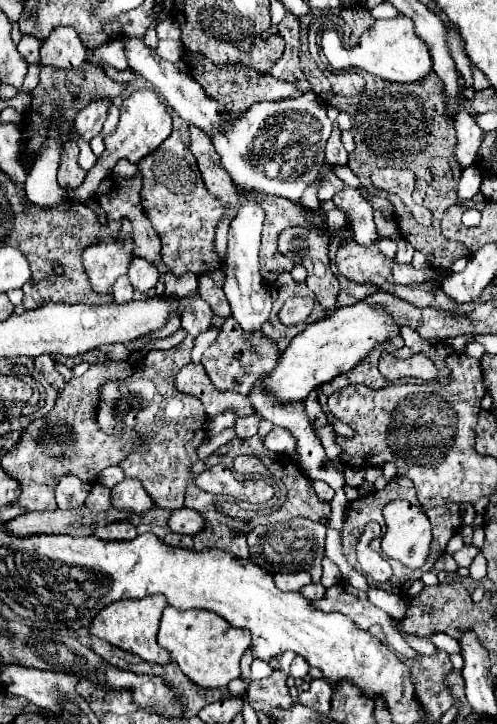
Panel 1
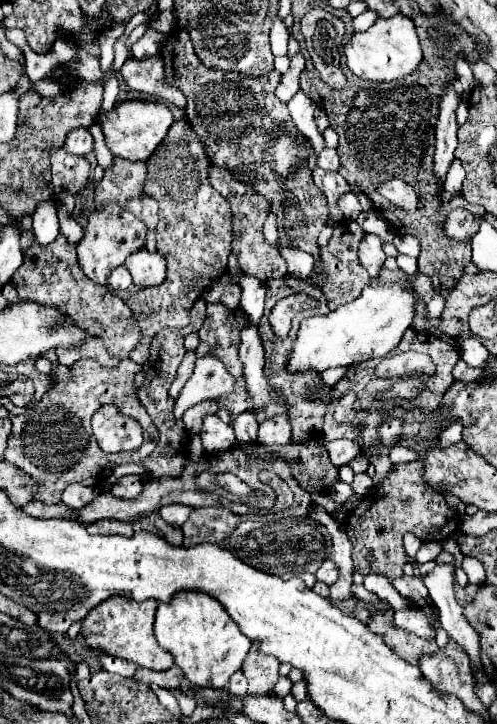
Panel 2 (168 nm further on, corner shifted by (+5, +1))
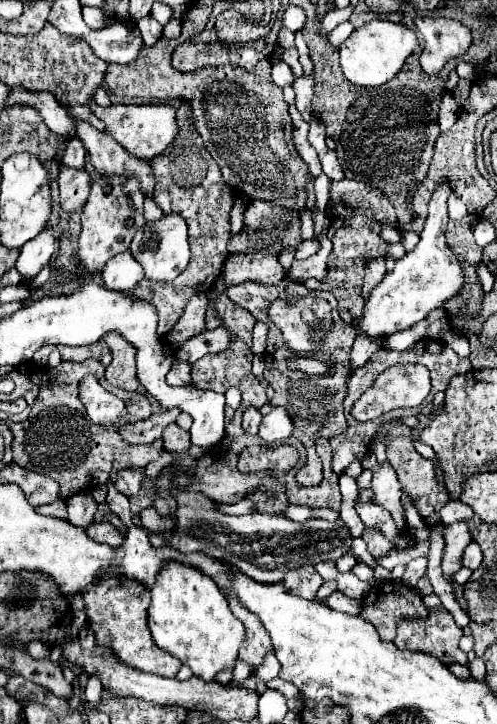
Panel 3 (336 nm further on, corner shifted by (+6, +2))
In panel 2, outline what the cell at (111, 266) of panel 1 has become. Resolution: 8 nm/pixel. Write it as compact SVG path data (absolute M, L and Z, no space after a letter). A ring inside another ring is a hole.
M109 204L101 212L93 212L89 216L85 236L77 244L77 258L83 274L95 284L105 284L111 270L123 266L123 262L135 250L145 246L145 236L147 236L145 224L139 218L135 218L129 210L123 210L121 206Z

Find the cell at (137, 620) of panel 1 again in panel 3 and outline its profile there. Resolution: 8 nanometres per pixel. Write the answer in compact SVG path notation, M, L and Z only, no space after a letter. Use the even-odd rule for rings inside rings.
M102 579L98 585L90 587L84 593L86 615L90 627L96 633L96 645L110 647L118 659L134 669L142 669L146 673L154 673L160 677L176 677L182 667L182 661L172 657L170 653L158 649L148 629L148 605L150 593L138 581L118 581L118 579Z

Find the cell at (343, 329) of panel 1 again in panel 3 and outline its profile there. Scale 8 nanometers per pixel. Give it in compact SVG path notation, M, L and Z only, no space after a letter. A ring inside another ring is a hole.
M440 183L430 199L430 215L426 219L424 231L420 233L420 243L412 253L406 253L402 259L398 259L396 267L382 279L378 287L374 287L370 299L366 301L364 315L354 321L356 329L362 327L370 337L392 335L422 321L430 311L444 307L446 301L460 293L460 289L464 287L464 267L444 239L448 225L448 195L450 187L446 183Z

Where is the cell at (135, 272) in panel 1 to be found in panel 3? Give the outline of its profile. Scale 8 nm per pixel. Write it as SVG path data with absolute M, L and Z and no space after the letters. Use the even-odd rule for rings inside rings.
M164 215L158 221L148 221L138 233L134 233L134 239L130 243L132 257L144 267L146 279L152 281L174 281L190 261L190 247L188 247L188 227L186 221L178 215Z

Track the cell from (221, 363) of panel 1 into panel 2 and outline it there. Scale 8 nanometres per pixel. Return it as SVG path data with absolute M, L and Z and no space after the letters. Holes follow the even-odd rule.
M205 354L197 358L195 372L191 380L183 386L177 402L175 402L175 416L183 416L183 412L197 404L199 400L217 400L221 396L231 394L235 388L235 378L231 378L229 370L215 358L213 354Z

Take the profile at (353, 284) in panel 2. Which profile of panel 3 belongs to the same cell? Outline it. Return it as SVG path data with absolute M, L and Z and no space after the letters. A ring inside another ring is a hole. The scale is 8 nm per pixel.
M354 215L346 219L334 219L328 229L328 239L336 249L328 255L328 277L326 281L304 281L304 285L312 291L330 291L340 305L340 315L344 323L354 321L354 317L362 315L362 279L364 279L364 265L372 257L380 257L386 253L386 241L380 237L382 223L374 221L366 215Z

